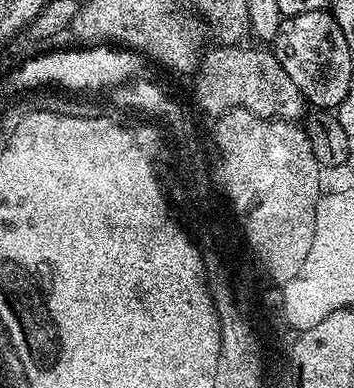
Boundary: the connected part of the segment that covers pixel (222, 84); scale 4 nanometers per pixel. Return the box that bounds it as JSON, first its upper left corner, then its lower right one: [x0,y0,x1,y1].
[194,46,306,122]

